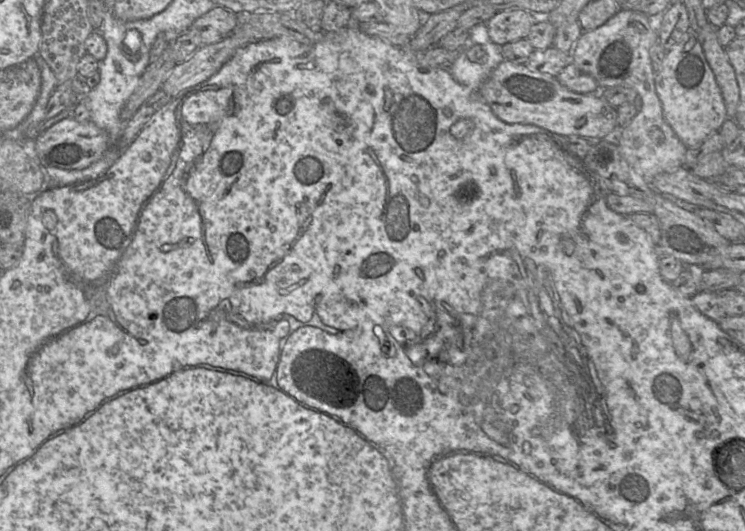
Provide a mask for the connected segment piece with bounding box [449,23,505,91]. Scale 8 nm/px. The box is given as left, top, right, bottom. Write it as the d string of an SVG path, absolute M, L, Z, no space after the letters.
M480 23L469 30L469 37L449 72L460 84L479 91L493 70L504 60L501 46L489 37L487 24Z

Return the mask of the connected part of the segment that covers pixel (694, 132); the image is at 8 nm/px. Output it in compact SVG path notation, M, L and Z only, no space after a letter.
M692 31L665 49L665 56L655 73L655 90L661 101L663 115L687 148L699 146L711 133L719 131L728 119L726 105L702 45Z

